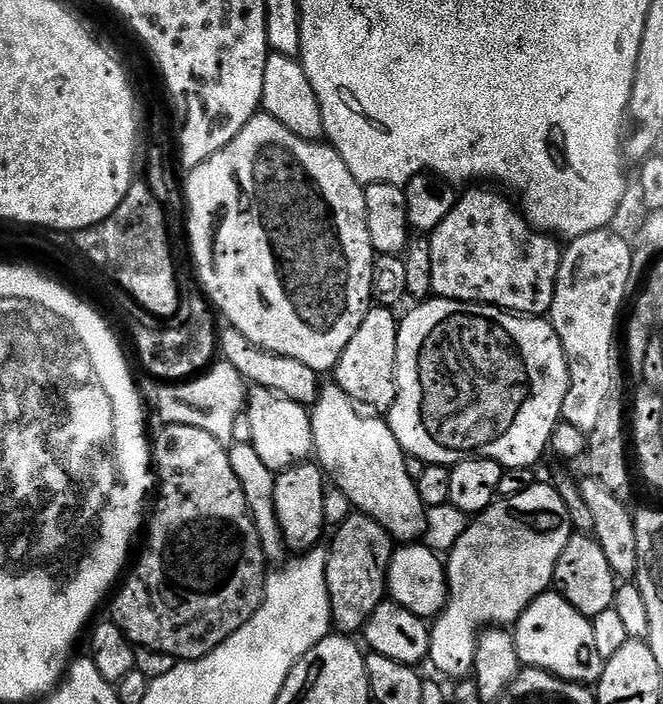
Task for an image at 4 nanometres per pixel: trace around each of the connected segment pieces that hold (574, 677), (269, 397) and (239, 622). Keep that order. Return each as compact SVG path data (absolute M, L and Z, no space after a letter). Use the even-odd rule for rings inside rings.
M555 590L530 602L514 625L514 635L521 665L541 668L558 678L585 686L595 685L602 674L605 660L596 649L591 619L574 610L574 606Z
M253 387L246 396L246 415L250 418L251 446L273 474L303 464L313 455L312 417L305 405L290 402L290 398L274 390Z
M164 424L160 429L161 432L154 436L150 444L158 491L146 524L148 541L140 552L140 561L131 565L133 568L132 573L131 568L127 573L128 581L126 576L119 585L120 593L118 588L111 597L110 620L124 631L126 638L137 648L170 654L178 662L200 660L222 646L230 634L246 626L246 622L250 622L252 615L260 609L264 602L266 561L242 482L238 482L234 466L230 466L228 448L218 442L213 434L196 426Z

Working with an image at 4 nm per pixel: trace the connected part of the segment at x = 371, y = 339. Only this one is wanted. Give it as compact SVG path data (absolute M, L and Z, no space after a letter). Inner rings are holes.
M388 306L369 308L366 318L362 318L362 326L358 326L358 334L350 338L350 346L346 346L334 369L334 383L352 401L380 414L387 413L396 400L396 351L400 325L398 316L392 312L395 311Z

